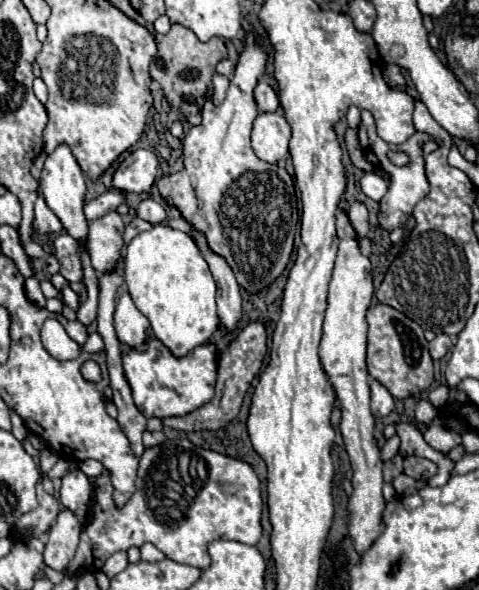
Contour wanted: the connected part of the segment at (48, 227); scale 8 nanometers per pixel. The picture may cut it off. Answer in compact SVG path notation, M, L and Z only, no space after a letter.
M38 194L34 212L36 212L36 220L34 220L34 230L36 230L36 234L54 234L54 232L62 232L62 224L60 224L60 220L58 220L58 216L46 206L42 194Z

